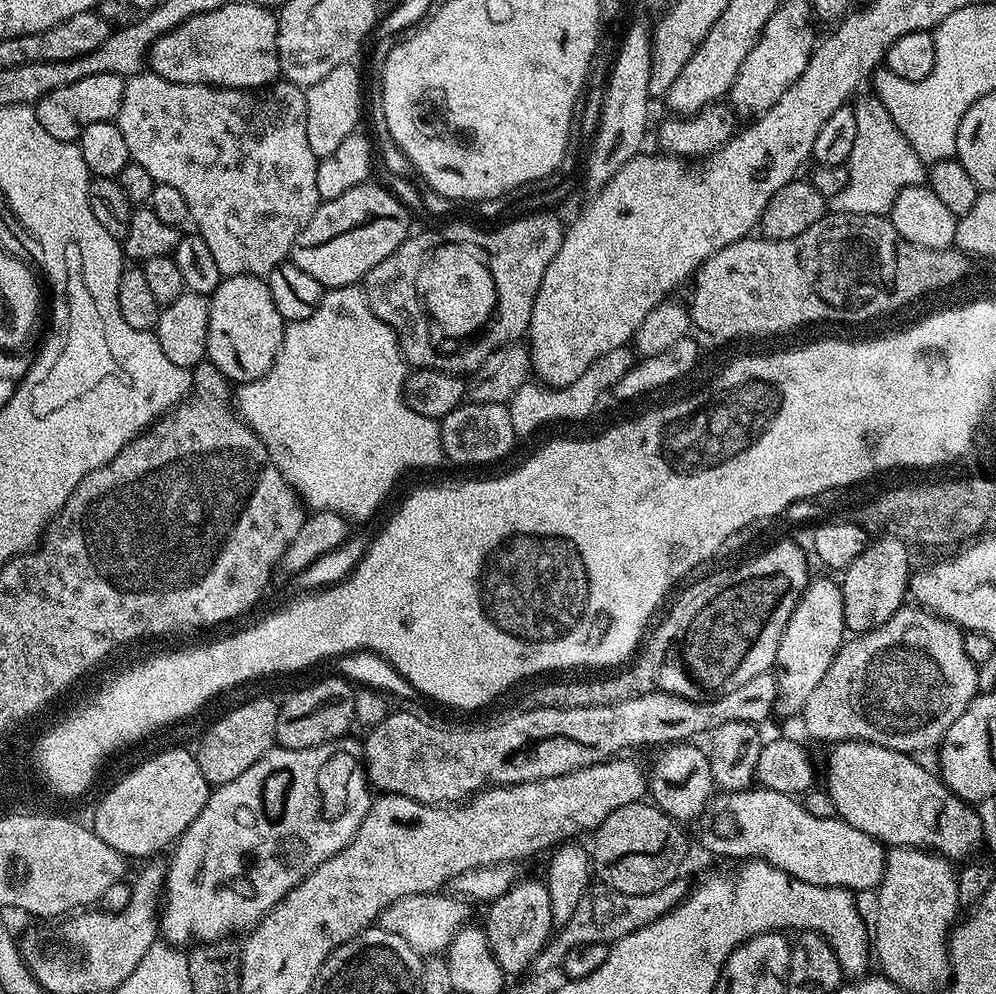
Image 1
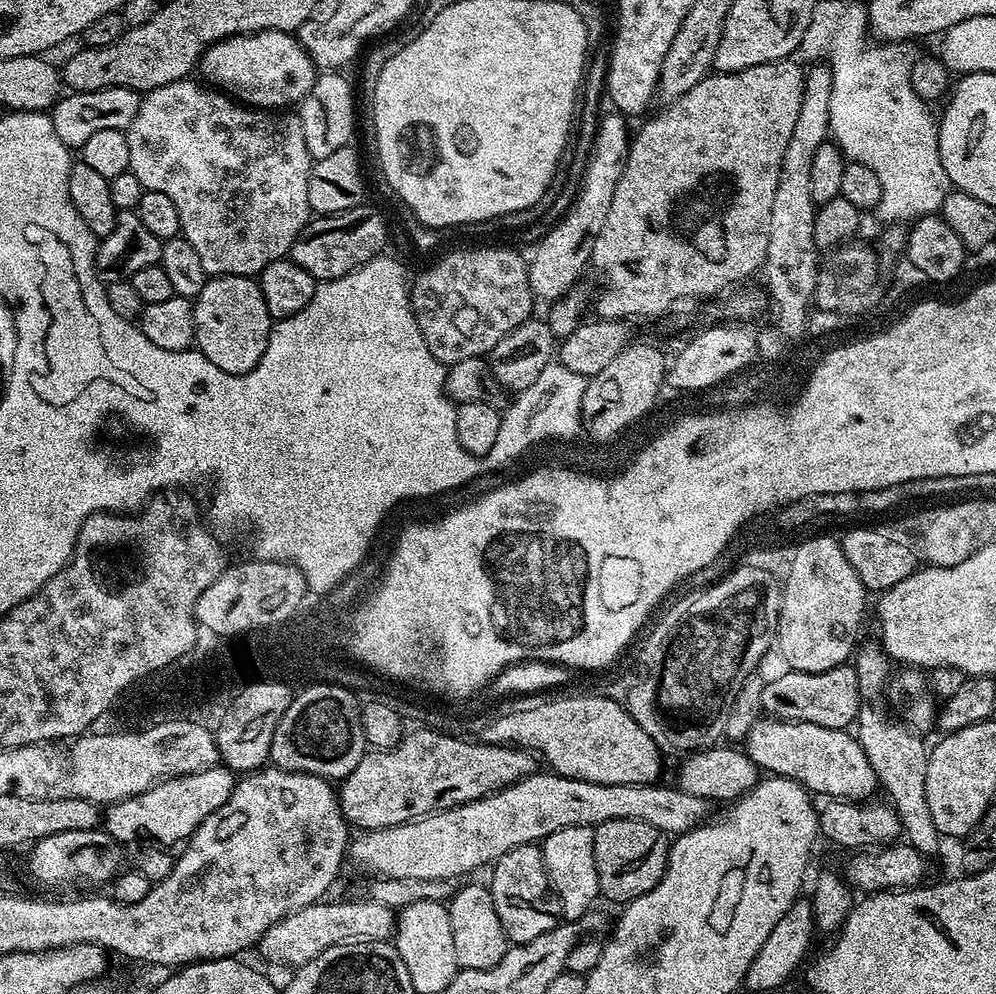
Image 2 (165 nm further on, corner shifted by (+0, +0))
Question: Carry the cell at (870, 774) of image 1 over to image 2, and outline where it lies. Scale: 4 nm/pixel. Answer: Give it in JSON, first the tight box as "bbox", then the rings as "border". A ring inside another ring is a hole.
{"bbox":[746,718,878,802],"border":[[[761,718],[750,730],[746,751],[757,769],[764,771],[765,768],[765,773],[796,780],[817,797],[864,802],[875,797],[876,790],[878,792],[874,766],[870,766],[860,741],[851,731],[843,728]]]}

